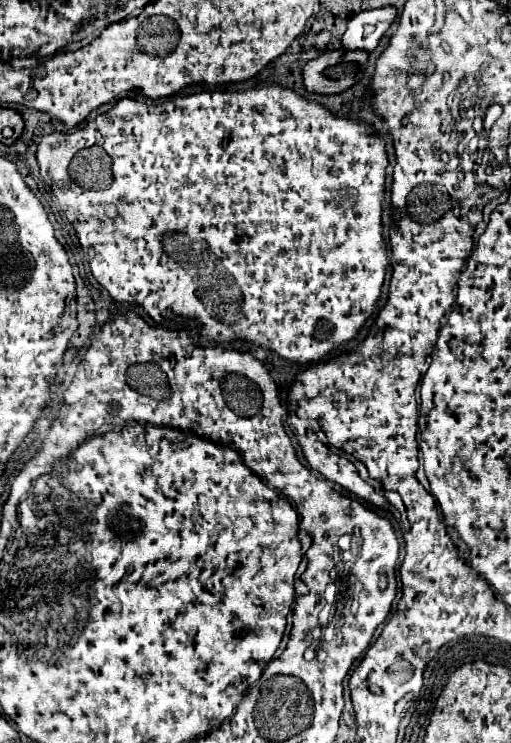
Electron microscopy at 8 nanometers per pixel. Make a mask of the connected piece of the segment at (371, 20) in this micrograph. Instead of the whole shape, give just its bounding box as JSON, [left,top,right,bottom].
[341,6,397,52]

